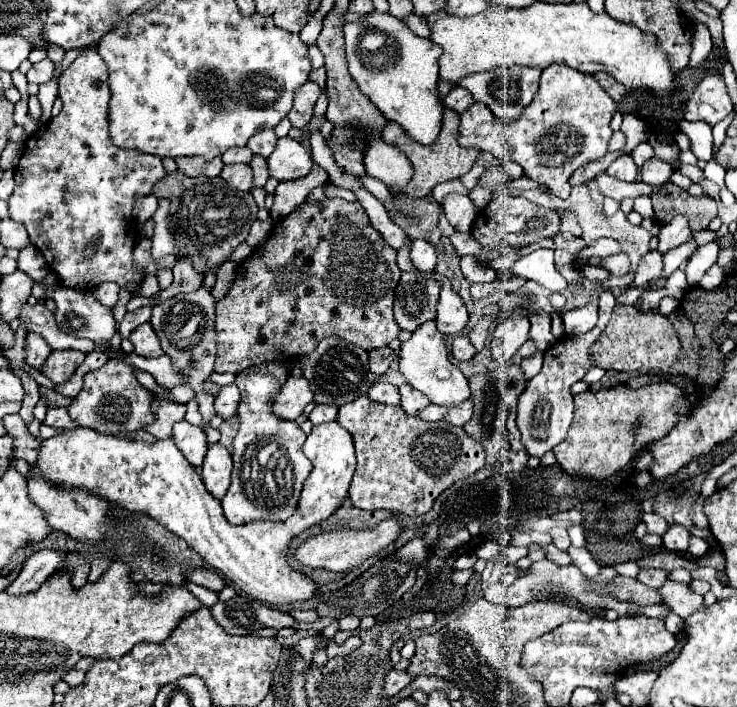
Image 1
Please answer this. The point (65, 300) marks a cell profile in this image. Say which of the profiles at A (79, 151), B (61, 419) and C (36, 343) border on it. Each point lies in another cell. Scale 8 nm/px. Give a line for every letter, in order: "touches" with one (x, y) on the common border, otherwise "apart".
A: touches (76, 288)
B: apart
C: apart

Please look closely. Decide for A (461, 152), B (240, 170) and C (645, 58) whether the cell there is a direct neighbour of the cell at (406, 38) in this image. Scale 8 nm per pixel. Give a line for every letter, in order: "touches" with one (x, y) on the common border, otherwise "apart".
A: touches (416, 139)
B: apart
C: touches (438, 58)

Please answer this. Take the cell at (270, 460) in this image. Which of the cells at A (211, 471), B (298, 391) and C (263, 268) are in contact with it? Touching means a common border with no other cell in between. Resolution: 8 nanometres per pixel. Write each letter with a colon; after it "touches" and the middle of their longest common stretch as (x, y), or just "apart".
A: touches (230, 474)
B: touches (276, 400)
C: touches (260, 364)

